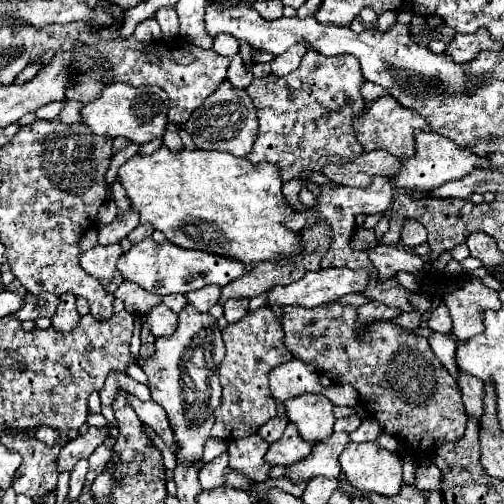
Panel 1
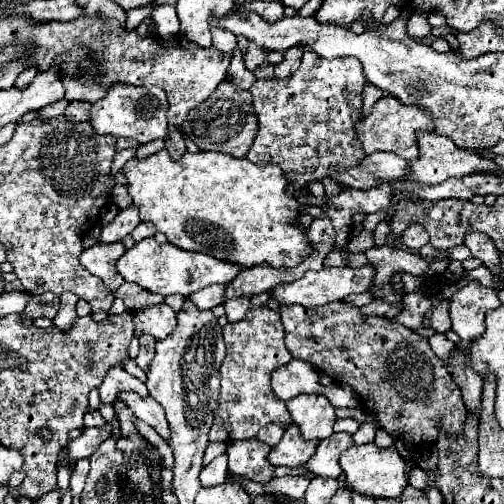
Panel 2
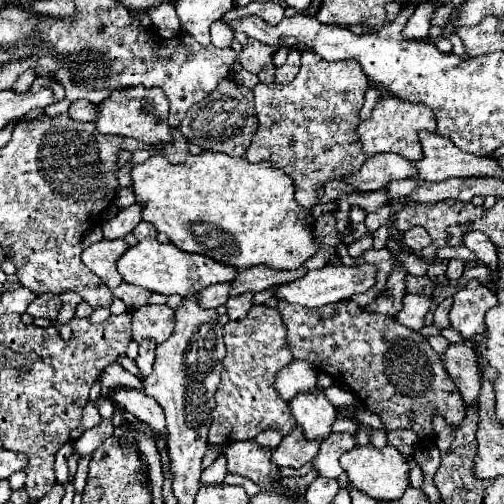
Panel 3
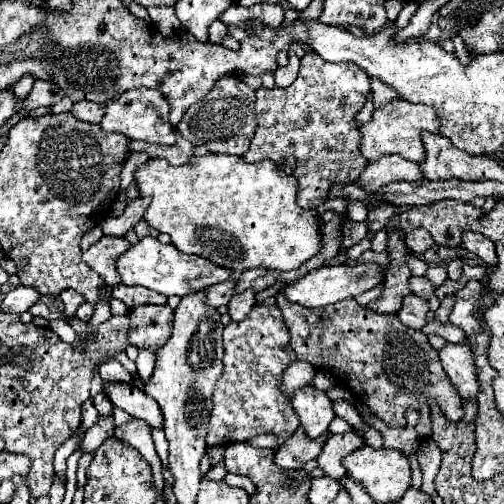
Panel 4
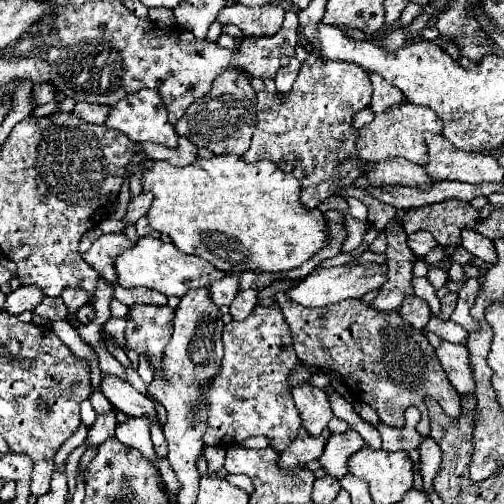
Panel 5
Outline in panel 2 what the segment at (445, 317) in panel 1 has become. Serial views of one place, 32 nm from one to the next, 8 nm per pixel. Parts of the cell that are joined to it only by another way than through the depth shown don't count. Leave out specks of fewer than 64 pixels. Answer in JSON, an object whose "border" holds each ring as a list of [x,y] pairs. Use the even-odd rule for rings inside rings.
{"border":[[[448,300],[440,302],[430,316],[430,328],[434,328],[436,332],[448,332],[450,330],[450,316],[448,316]]]}

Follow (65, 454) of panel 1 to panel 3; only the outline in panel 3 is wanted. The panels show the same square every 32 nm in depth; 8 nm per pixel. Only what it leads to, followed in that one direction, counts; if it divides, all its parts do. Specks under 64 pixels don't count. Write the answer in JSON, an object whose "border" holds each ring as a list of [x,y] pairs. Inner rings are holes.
{"border":[[[102,420],[102,424],[86,430],[80,438],[72,440],[72,454],[78,456],[78,458],[90,456],[110,436],[112,436],[112,422],[110,420]]]}

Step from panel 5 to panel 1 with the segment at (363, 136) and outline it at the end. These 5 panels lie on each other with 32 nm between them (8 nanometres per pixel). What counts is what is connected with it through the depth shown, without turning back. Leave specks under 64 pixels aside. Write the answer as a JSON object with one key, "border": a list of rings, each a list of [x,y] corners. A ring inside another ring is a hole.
{"border":[[[388,94],[372,100],[370,106],[364,106],[362,114],[352,118],[352,126],[354,126],[356,138],[364,150],[386,150],[392,156],[400,156],[400,158],[412,156],[412,152],[414,152],[414,130],[416,128],[430,130],[428,122],[422,116],[396,104],[396,100],[392,100],[392,96],[388,96]]]}

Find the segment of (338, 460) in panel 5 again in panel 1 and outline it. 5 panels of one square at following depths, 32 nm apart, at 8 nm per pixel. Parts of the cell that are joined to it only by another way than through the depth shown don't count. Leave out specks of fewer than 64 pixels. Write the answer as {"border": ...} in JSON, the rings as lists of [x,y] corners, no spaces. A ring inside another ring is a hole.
{"border":[[[340,432],[340,434],[332,434],[328,440],[320,444],[314,444],[314,450],[310,452],[310,456],[306,456],[304,460],[298,460],[296,464],[286,466],[284,478],[288,478],[294,484],[316,478],[316,476],[338,478],[340,476],[338,456],[348,442],[350,442],[348,434]]]}

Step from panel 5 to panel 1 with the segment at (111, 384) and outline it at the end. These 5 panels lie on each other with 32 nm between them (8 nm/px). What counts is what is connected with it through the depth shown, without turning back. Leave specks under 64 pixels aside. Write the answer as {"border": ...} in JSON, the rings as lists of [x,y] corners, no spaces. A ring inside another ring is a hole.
{"border":[[[128,394],[128,398],[130,398],[132,408],[134,408],[136,414],[140,416],[140,420],[142,420],[146,426],[150,426],[150,428],[166,442],[166,446],[176,454],[176,452],[178,452],[178,442],[176,442],[176,438],[174,438],[174,432],[172,432],[172,426],[170,426],[170,420],[168,420],[164,408],[160,408],[160,404],[156,404],[154,400],[142,402],[142,400],[138,400],[138,398],[132,396],[132,394]]]}

